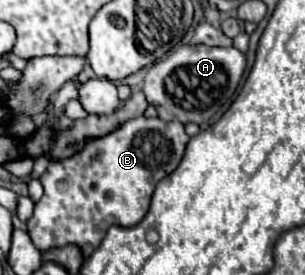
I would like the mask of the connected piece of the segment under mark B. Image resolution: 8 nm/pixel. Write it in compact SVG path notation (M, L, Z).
M136 117L126 121L120 129L114 133L94 139L86 143L86 147L64 161L50 163L44 175L40 177L40 183L44 187L42 199L34 207L34 215L28 219L28 235L32 237L32 243L40 249L46 251L50 247L64 247L68 243L76 243L84 257L90 257L90 253L100 245L100 241L106 235L106 229L110 225L122 225L122 227L134 227L142 221L150 207L150 197L154 193L154 185L162 181L166 175L170 175L186 149L188 135L184 131L182 123L166 123L158 117L146 119L146 117Z

